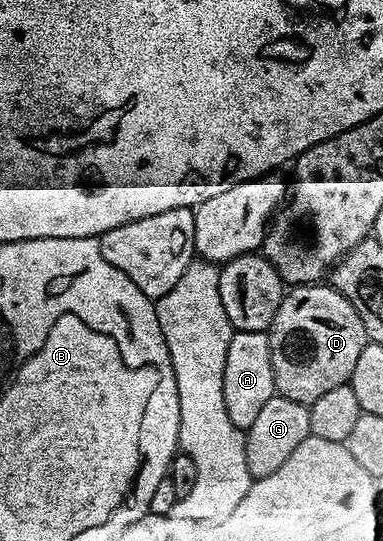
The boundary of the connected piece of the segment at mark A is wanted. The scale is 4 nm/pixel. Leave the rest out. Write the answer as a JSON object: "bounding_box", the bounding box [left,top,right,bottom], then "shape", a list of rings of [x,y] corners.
{"bounding_box":[223,332,276,431],"shape":[[[234,332],[231,347],[227,347],[227,363],[223,367],[223,403],[231,423],[242,431],[249,429],[259,411],[263,411],[267,399],[271,399],[276,392],[268,332]]]}

